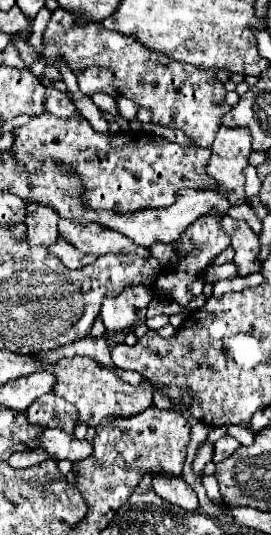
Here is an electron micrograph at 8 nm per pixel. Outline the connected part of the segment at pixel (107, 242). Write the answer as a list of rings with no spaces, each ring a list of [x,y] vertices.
[[[58,218],[58,236],[64,236],[68,244],[78,248],[80,252],[104,256],[104,254],[130,254],[136,252],[140,256],[148,256],[148,248],[134,244],[128,236],[120,236],[120,232],[112,228],[100,228],[100,224],[72,224],[72,220]]]

